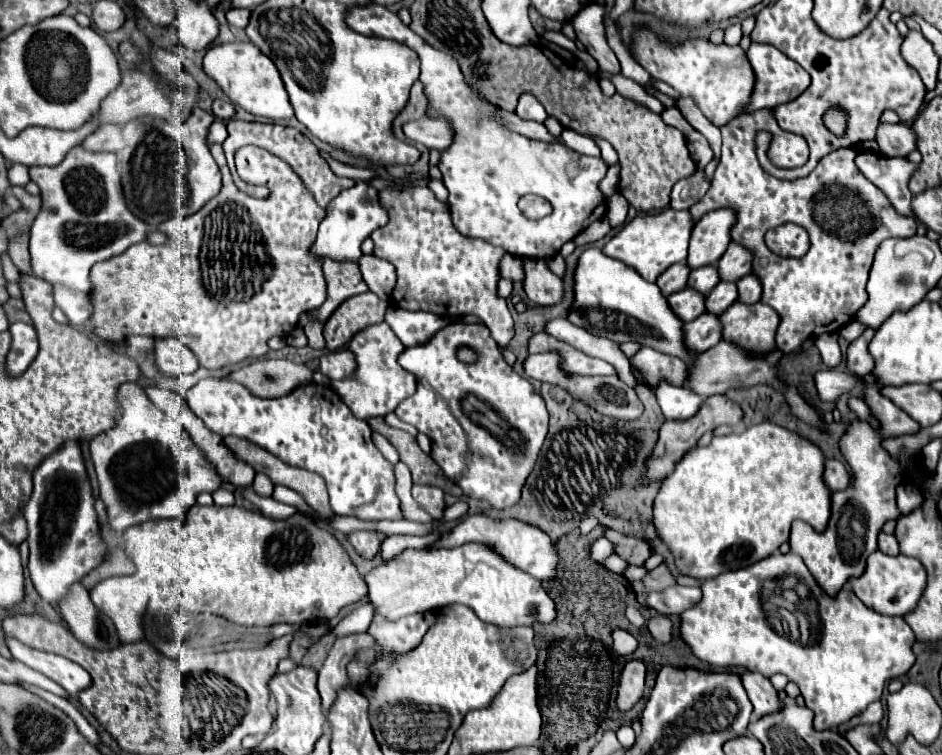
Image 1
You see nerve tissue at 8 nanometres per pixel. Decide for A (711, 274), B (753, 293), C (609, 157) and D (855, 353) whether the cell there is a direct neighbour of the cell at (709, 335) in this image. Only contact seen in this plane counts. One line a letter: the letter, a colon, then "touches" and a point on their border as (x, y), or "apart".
A: apart
B: apart
C: apart
D: apart

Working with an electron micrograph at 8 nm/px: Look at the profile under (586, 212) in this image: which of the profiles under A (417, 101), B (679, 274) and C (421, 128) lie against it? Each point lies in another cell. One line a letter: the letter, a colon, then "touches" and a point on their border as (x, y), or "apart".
A: touches (424, 95)
B: apart
C: touches (450, 128)

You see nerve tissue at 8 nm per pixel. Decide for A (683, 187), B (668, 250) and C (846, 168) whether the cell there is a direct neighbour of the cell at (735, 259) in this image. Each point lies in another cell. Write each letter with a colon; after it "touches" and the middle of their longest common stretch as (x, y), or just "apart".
A: apart
B: apart
C: touches (747, 248)

